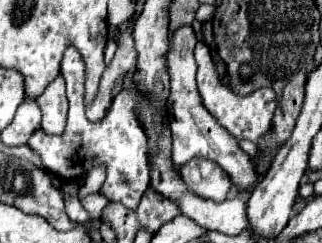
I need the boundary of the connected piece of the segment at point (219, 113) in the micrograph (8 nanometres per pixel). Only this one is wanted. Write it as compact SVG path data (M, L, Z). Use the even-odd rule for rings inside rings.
M198 42L194 54L196 54L196 64L198 64L198 72L196 72L198 92L200 92L206 108L210 108L212 116L218 120L218 124L222 124L236 138L248 138L248 140L256 142L260 136L264 136L272 128L272 112L276 110L274 90L272 88L260 88L250 96L238 96L228 86L220 84L218 74L216 74L216 66L212 62L212 56L210 56L210 50L206 44Z

